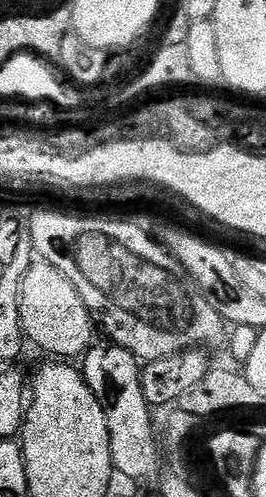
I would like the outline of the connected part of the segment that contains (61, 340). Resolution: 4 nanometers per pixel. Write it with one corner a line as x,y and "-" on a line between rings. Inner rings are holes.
37,260
30,265
21,285
21,328
26,339
29,338
42,350
57,360
77,360
94,345
95,323
83,296
51,263

